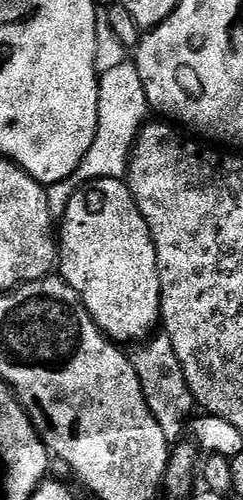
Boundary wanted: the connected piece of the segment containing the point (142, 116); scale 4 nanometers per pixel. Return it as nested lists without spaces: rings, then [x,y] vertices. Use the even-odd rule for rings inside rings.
[[[125,63],[99,76],[96,139],[92,139],[92,147],[88,147],[88,155],[84,155],[80,167],[76,167],[76,171],[72,171],[68,179],[51,185],[46,190],[48,207],[56,219],[66,212],[72,195],[76,195],[76,191],[83,185],[89,185],[92,181],[121,181],[125,178],[130,169],[130,155],[134,151],[134,143],[138,140],[143,125],[147,124],[149,117],[146,116],[151,116],[151,113],[137,64]]]

